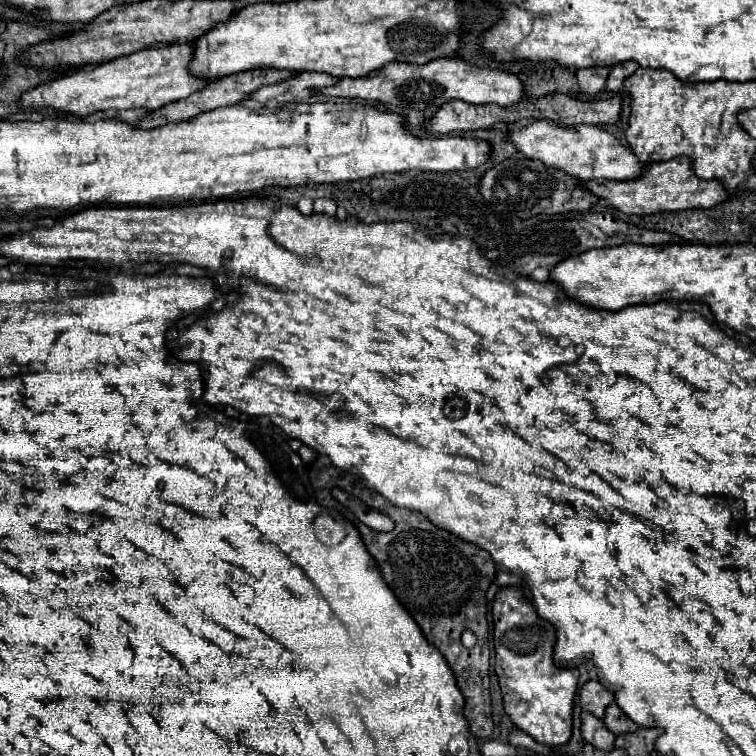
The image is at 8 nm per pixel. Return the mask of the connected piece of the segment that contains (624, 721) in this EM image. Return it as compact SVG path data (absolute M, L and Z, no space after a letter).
M611 703L605 711L605 717L603 717L603 723L607 725L607 729L611 729L615 735L621 735L621 733L629 733L633 731L633 721L617 707L617 703Z

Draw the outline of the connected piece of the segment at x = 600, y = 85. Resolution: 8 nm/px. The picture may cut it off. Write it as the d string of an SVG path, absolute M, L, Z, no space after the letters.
M587 67L587 69L579 69L575 77L583 93L595 95L605 89L607 73L609 73L609 67Z

